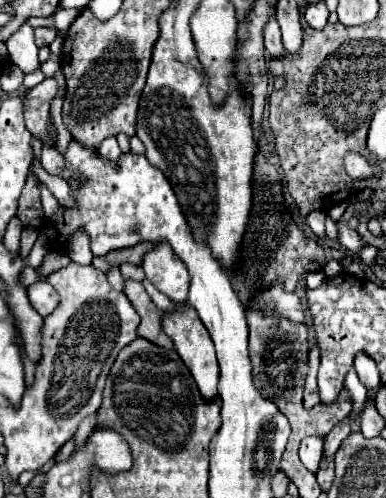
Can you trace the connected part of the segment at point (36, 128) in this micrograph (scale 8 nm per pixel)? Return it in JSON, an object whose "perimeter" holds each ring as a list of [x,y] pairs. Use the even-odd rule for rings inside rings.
{"perimeter":[[[46,78],[42,84],[38,84],[36,88],[28,90],[24,94],[24,122],[26,128],[40,140],[50,142],[50,134],[48,134],[48,116],[50,116],[50,102],[56,96],[56,80],[54,78]]]}

